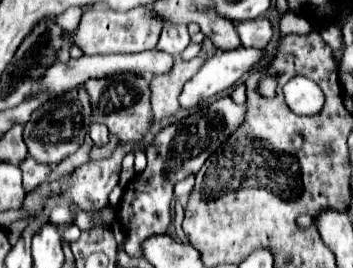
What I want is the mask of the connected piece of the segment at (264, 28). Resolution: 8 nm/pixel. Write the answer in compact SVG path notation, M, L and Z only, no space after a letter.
M266 17L250 19L244 23L238 23L238 35L244 47L258 47L264 49L272 37L272 25Z

